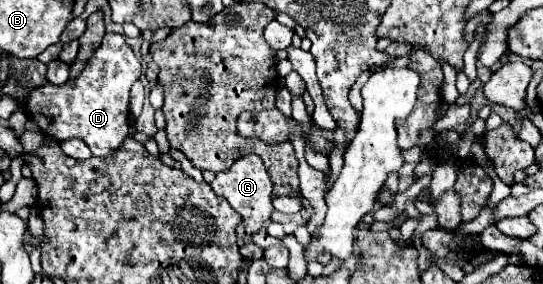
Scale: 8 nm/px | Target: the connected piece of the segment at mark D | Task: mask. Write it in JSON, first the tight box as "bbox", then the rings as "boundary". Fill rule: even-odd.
{"bbox":[24,33,142,157],"boundary":[[[106,33],[102,45],[96,49],[94,57],[86,63],[78,79],[66,85],[46,83],[30,91],[24,105],[26,115],[36,121],[44,135],[66,141],[72,137],[82,139],[92,155],[108,157],[112,155],[128,135],[128,113],[130,113],[130,87],[142,75],[142,67],[130,45],[118,33]]]}

